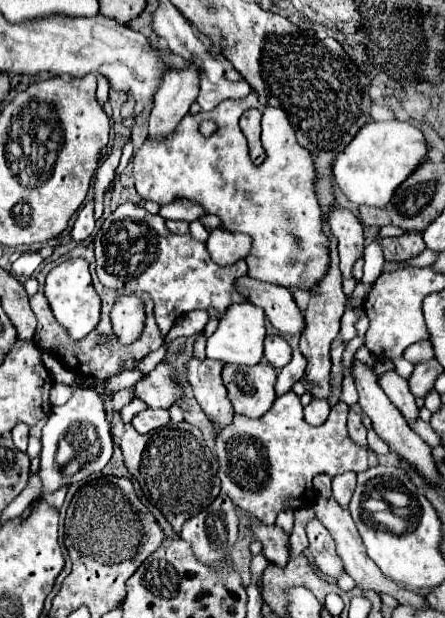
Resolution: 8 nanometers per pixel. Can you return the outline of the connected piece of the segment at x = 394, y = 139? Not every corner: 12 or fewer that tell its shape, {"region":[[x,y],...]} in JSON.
{"region":[[370,121],[334,161],[356,205],[384,209],[428,159],[408,121]]}

